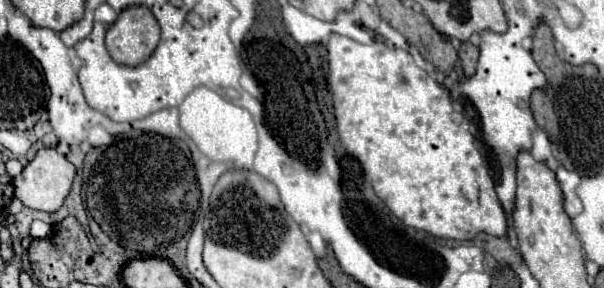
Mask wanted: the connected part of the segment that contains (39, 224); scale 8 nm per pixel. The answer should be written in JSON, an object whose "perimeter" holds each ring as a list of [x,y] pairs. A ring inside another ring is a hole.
{"perimeter":[[[34,220],[30,227],[30,236],[33,239],[43,239],[51,234],[52,226],[40,220]]]}

